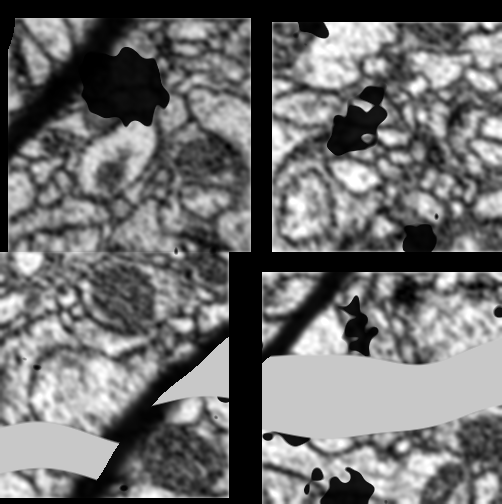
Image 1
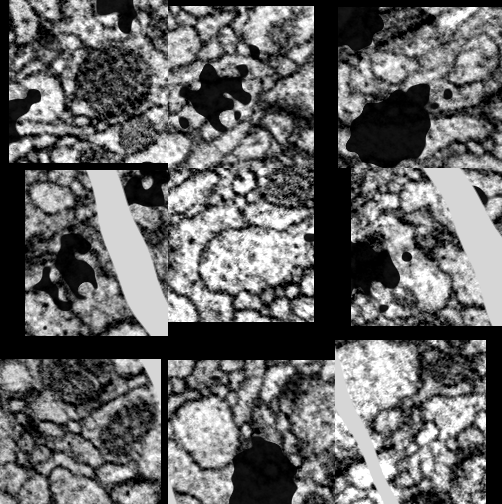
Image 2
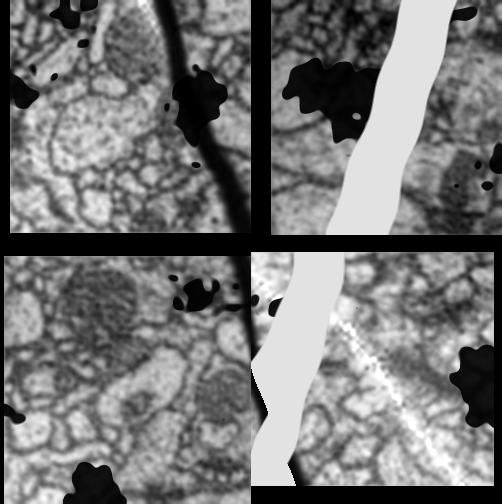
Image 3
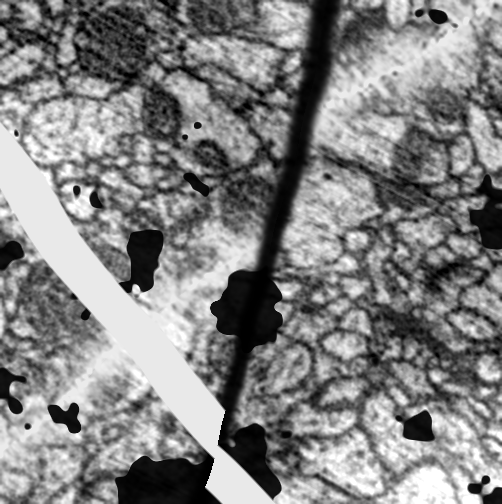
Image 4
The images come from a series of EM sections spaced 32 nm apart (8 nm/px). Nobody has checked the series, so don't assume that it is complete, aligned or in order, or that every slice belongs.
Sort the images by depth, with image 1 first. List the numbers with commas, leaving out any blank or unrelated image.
1, 2, 4, 3

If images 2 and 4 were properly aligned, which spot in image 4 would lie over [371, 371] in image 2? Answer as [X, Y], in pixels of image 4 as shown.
[323, 196]

